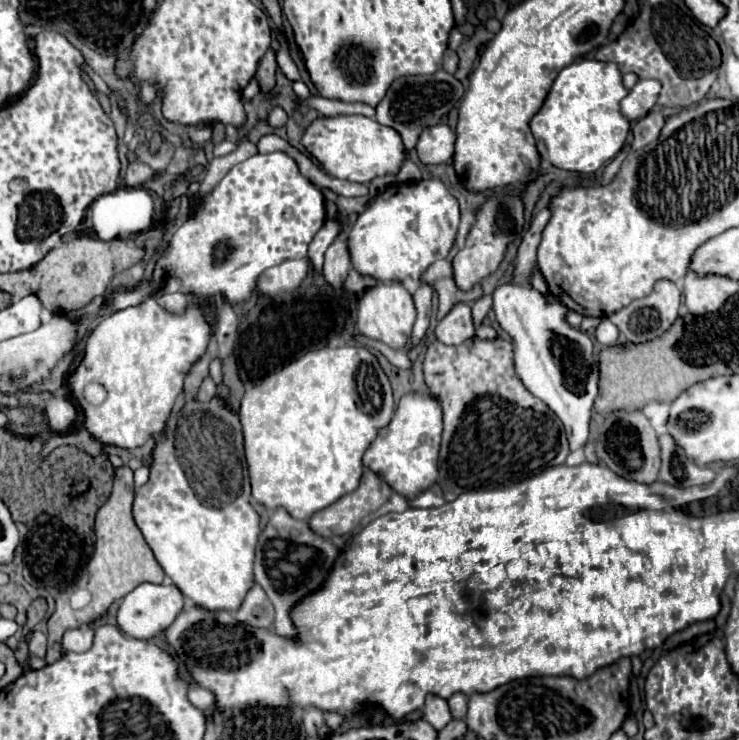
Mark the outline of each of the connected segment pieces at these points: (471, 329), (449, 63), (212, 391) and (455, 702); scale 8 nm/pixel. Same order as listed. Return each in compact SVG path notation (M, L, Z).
M455 304L451 312L437 324L435 336L443 344L461 344L475 336L475 324L471 318L471 308L467 304Z
M447 50L447 52L445 52L443 70L445 70L445 72L449 72L449 74L455 74L457 66L459 66L459 56L457 56L457 52L455 52L455 50Z
M205 378L203 384L201 384L201 390L199 390L199 396L197 396L197 398L199 398L201 402L209 402L209 400L215 398L215 394L217 394L215 382L213 382L211 378Z
M455 694L447 702L449 702L449 708L451 708L451 716L455 720L465 720L465 716L467 716L467 696Z

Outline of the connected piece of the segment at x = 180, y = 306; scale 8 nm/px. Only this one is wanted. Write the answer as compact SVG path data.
M167 294L157 300L157 304L161 304L165 310L169 310L173 314L181 314L187 308L187 302L189 302L189 298L183 294Z

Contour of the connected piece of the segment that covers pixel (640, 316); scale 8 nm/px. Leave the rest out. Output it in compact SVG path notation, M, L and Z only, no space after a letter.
M659 280L659 282L655 282L653 292L649 296L633 300L627 308L611 314L609 320L621 330L621 334L625 334L625 338L629 342L641 344L641 342L655 340L663 332L667 332L679 314L679 306L681 306L681 290L677 288L677 284L671 280Z

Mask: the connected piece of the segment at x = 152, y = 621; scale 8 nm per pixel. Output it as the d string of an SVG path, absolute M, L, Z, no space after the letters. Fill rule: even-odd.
M139 584L133 592L129 592L117 612L117 624L119 628L131 636L131 638L139 638L139 640L151 640L155 636L165 634L165 630L175 622L175 618L179 616L179 612L185 608L183 596L175 586L165 586L165 584Z

